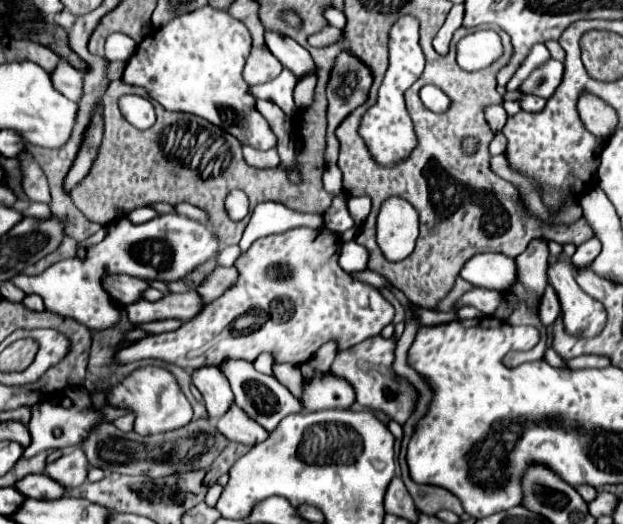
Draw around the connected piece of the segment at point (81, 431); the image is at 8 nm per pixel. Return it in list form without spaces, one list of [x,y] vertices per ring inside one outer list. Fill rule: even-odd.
[[[69,387],[69,397],[73,405],[69,409],[61,405],[51,405],[49,401],[37,403],[37,407],[31,409],[31,421],[29,421],[29,431],[31,431],[31,445],[25,449],[23,457],[33,457],[43,449],[59,449],[59,447],[73,447],[89,435],[89,427],[101,423],[101,413],[93,411],[91,407],[91,397],[83,387]]]

